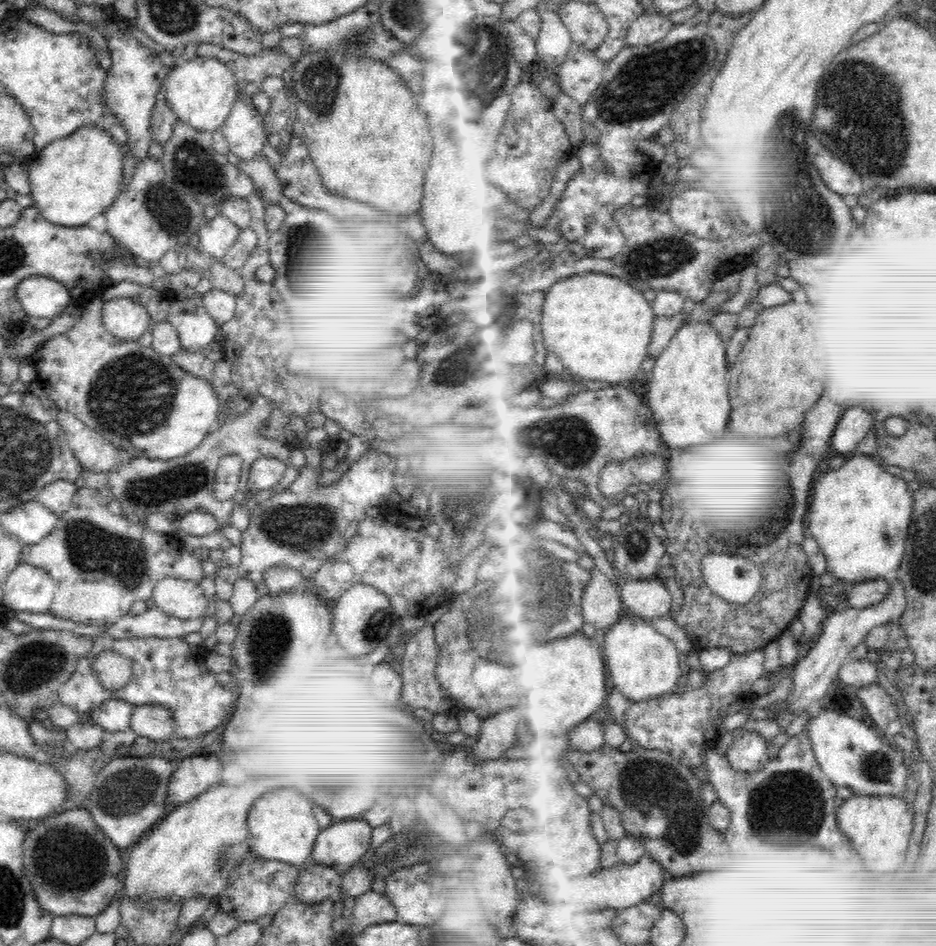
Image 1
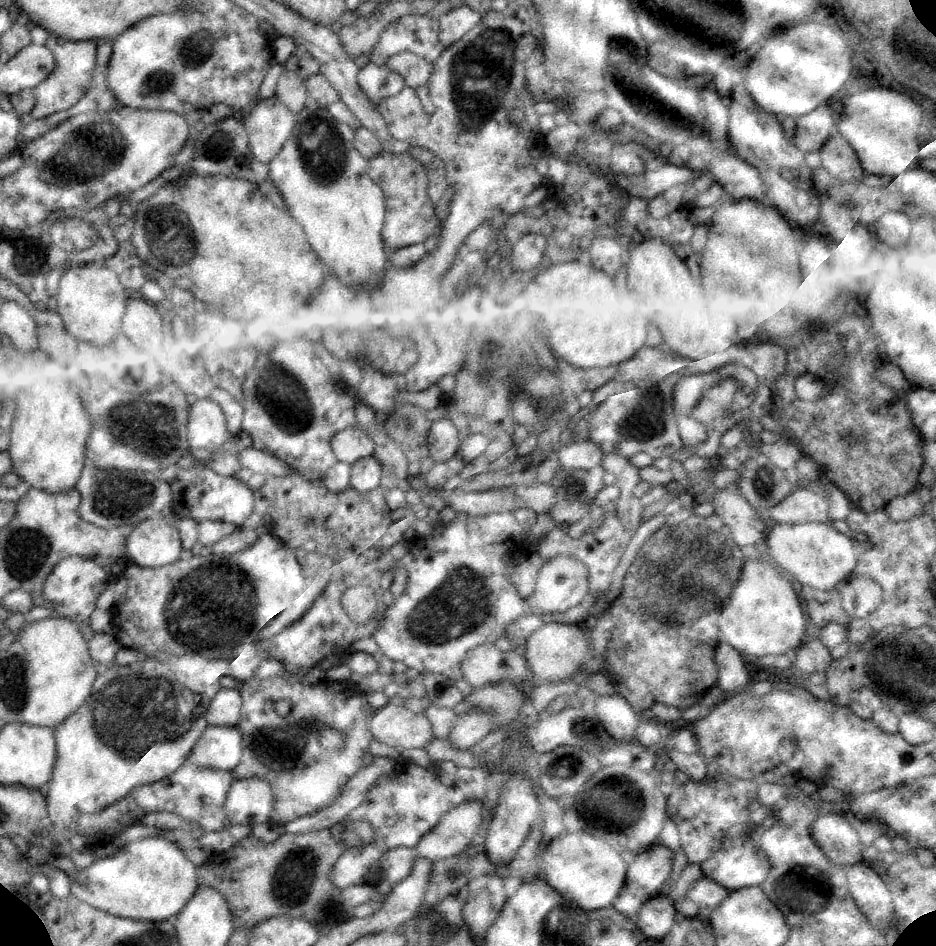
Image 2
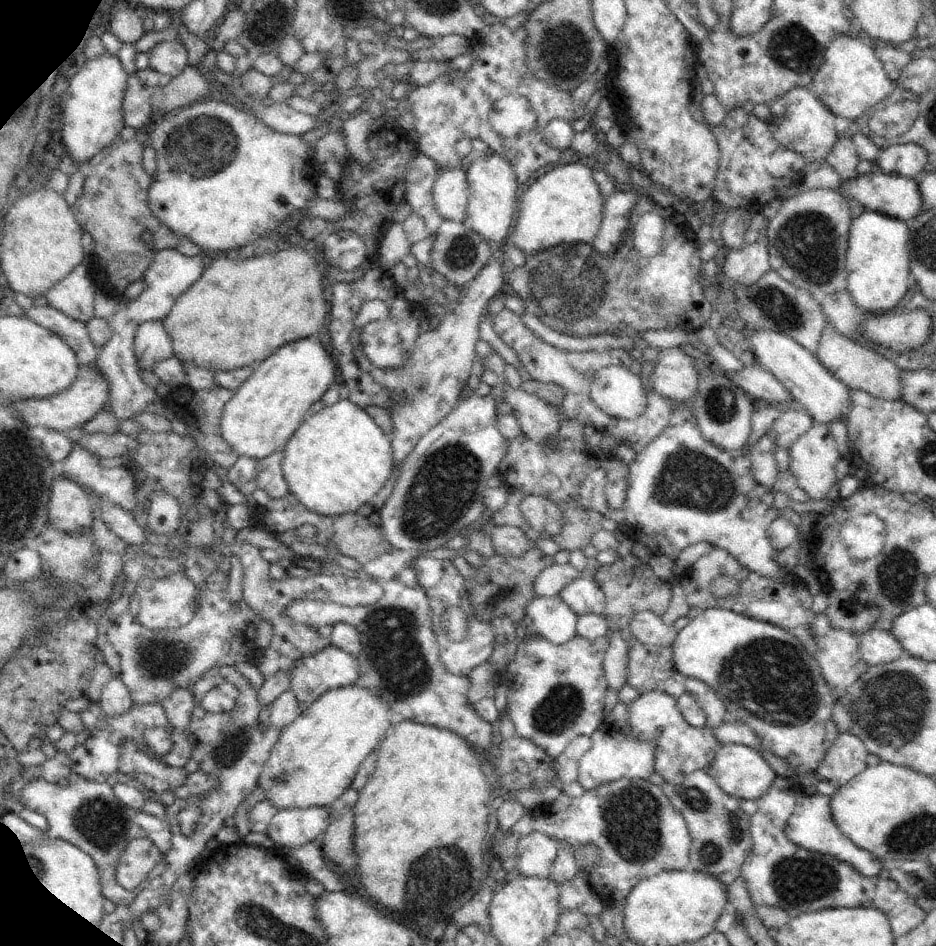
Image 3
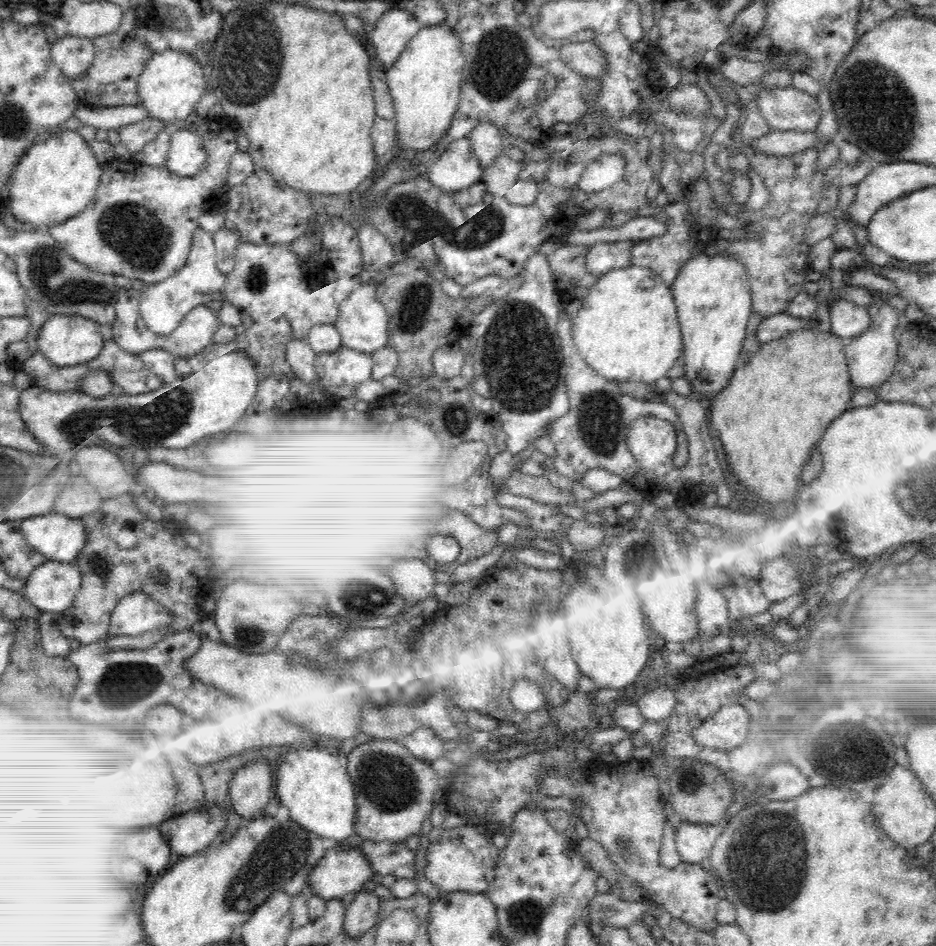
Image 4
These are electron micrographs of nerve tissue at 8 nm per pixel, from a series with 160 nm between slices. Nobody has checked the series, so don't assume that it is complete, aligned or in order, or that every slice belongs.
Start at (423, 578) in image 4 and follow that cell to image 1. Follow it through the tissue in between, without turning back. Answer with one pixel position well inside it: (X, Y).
(364, 620)

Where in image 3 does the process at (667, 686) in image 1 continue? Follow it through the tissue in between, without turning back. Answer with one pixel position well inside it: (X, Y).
(492, 182)

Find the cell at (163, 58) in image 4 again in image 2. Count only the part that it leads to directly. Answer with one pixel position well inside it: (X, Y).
(91, 299)

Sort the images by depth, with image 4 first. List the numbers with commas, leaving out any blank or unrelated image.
4, 3, 2, 1

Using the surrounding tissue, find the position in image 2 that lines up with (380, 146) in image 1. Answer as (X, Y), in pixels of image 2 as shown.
(269, 263)

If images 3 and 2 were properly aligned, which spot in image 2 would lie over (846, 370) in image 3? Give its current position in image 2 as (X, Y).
(488, 794)

